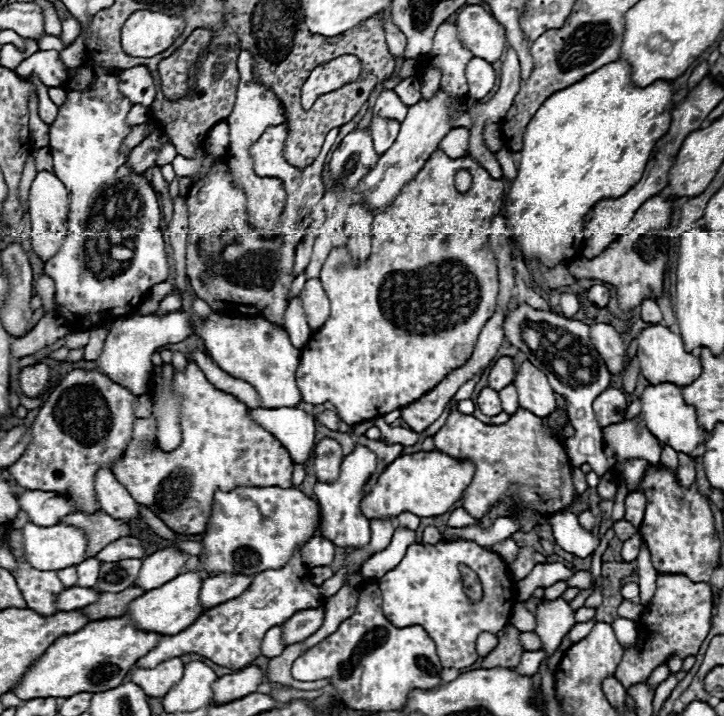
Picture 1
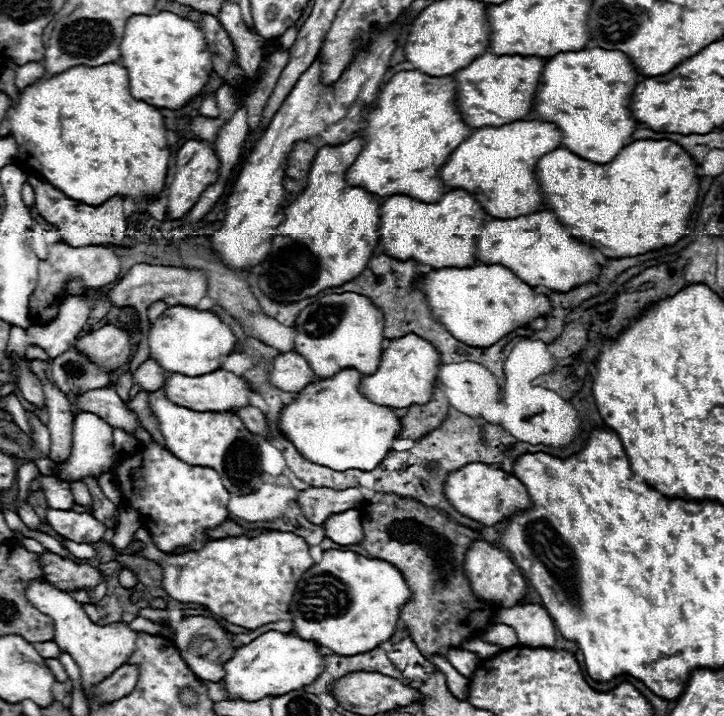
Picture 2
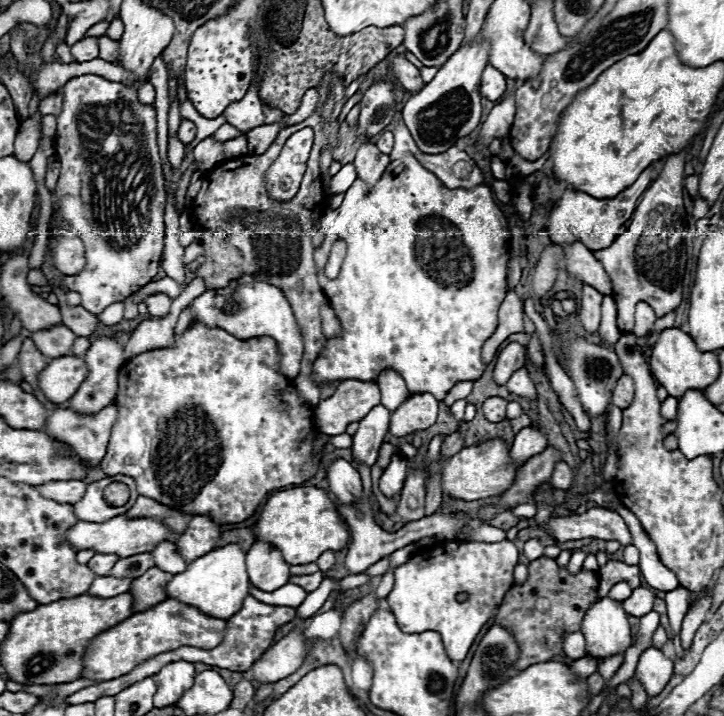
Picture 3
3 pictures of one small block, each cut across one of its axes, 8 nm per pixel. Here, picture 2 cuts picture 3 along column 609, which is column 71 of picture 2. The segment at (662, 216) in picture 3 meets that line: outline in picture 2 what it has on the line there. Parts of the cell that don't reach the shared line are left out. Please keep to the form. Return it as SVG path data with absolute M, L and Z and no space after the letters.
M58 242L50 248L46 260L38 268L38 286L30 298L30 316L34 324L50 324L58 316L58 306L66 294L66 280L70 276L80 276L86 288L102 288L110 282L116 282L120 274L120 258L110 246L82 246L72 248L64 242Z

